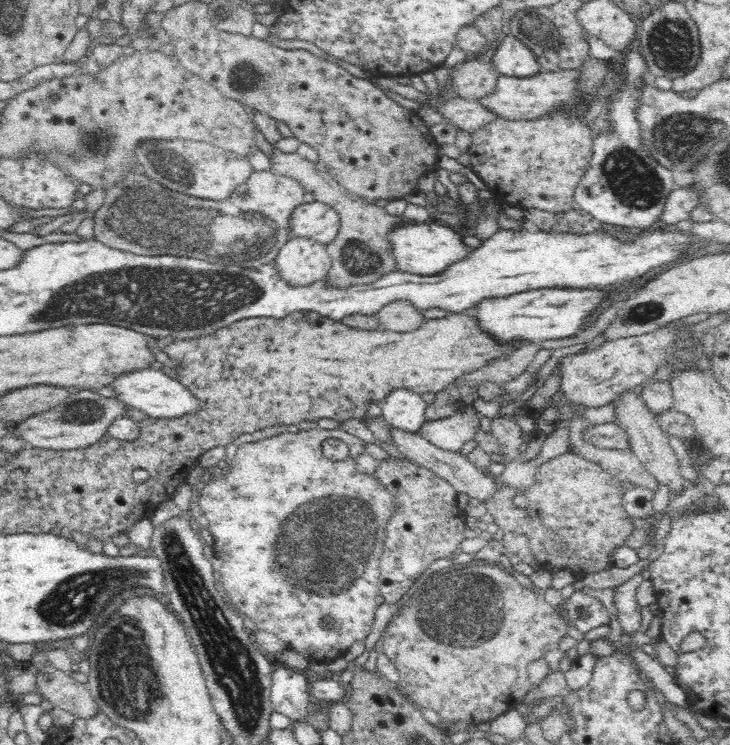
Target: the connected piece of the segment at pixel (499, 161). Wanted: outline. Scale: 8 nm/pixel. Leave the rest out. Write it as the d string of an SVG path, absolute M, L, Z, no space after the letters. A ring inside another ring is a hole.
M566 113L534 120L498 117L471 136L471 169L500 203L563 213L578 207L575 190L593 156L594 132L582 119Z

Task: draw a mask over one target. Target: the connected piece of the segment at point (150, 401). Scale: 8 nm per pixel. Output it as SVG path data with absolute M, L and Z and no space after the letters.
M142 369L118 377L111 387L122 402L146 412L155 419L175 419L197 413L201 409L201 399L180 381L160 370Z

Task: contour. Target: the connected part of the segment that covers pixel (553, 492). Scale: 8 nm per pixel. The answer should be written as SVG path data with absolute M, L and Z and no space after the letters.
M562 454L544 462L537 469L536 482L526 491L530 510L516 509L512 502L517 495L516 490L502 482L500 476L492 475L492 478L499 486L499 490L493 495L492 500L484 503L487 512L495 518L497 525L505 532L525 534L529 538L529 548L536 562L548 570L598 573L609 569L610 554L618 547L622 547L624 540L634 530L628 519L629 514L623 509L623 489L620 481L598 464L588 462L576 454Z

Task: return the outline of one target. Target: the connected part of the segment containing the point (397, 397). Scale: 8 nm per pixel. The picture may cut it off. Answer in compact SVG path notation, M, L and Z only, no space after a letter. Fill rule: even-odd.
M406 389L393 390L380 404L381 416L393 429L414 434L423 426L426 402Z

